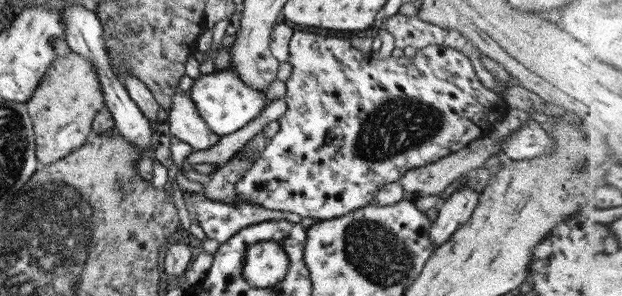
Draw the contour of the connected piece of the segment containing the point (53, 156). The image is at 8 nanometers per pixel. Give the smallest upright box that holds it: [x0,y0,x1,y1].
[25,52,106,165]

